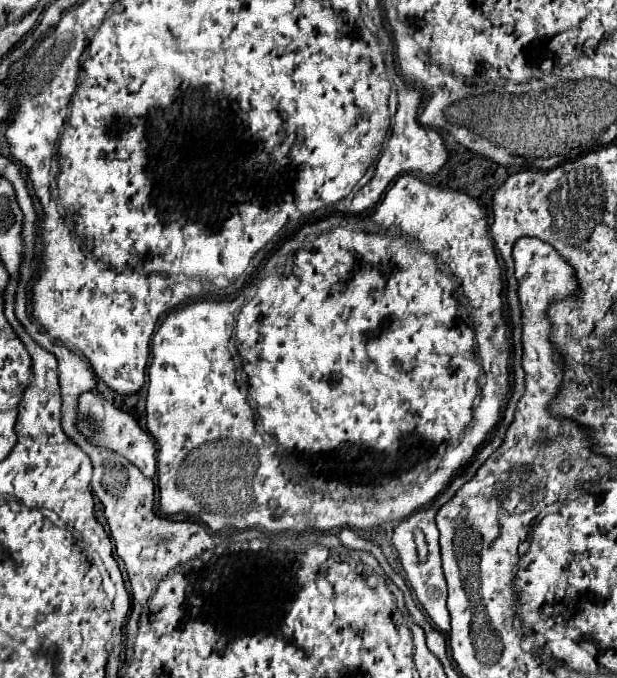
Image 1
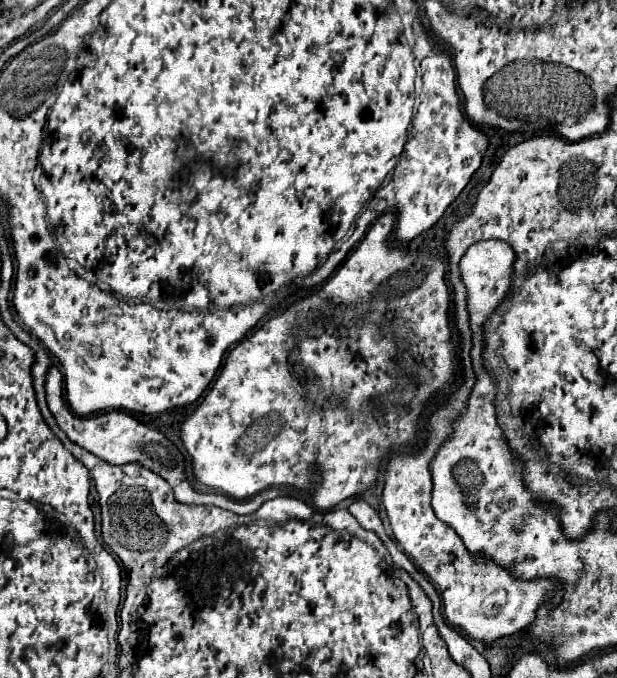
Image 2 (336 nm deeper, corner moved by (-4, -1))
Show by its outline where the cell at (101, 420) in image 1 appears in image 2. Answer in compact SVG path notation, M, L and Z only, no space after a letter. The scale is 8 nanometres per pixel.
M49 368L49 376L45 382L45 390L47 390L47 404L49 410L53 412L59 428L67 434L69 440L73 440L75 444L79 444L81 448L85 448L87 452L95 454L97 458L109 462L109 464L131 464L137 462L147 470L153 470L155 474L159 474L163 480L169 482L169 486L175 492L175 498L183 504L213 504L213 506L221 506L225 510L231 510L235 514L251 514L253 510L257 510L263 502L283 496L287 494L283 488L269 488L269 492L261 492L257 496L253 496L253 500L247 502L239 502L233 498L227 498L223 494L197 494L193 490L193 486L189 484L189 480L185 478L185 458L183 454L177 450L177 446L173 442L169 442L159 430L153 430L141 422L137 422L135 418L131 418L129 414L121 412L121 410L111 410L111 412L103 412L103 414L95 414L95 416L77 416L73 414L67 404L63 402L63 378L59 368Z

